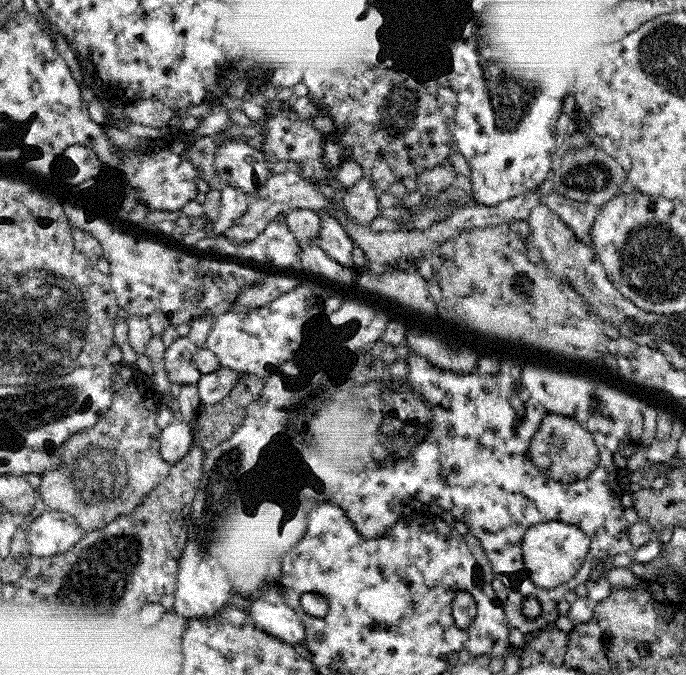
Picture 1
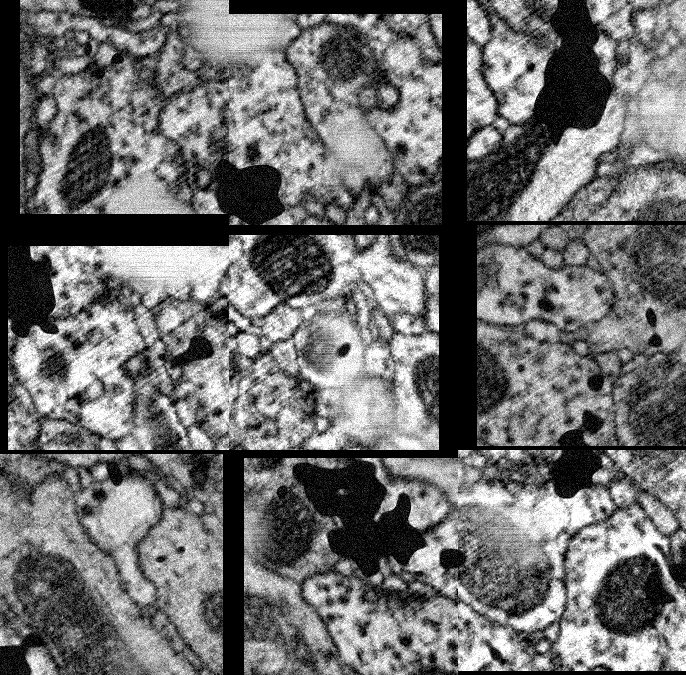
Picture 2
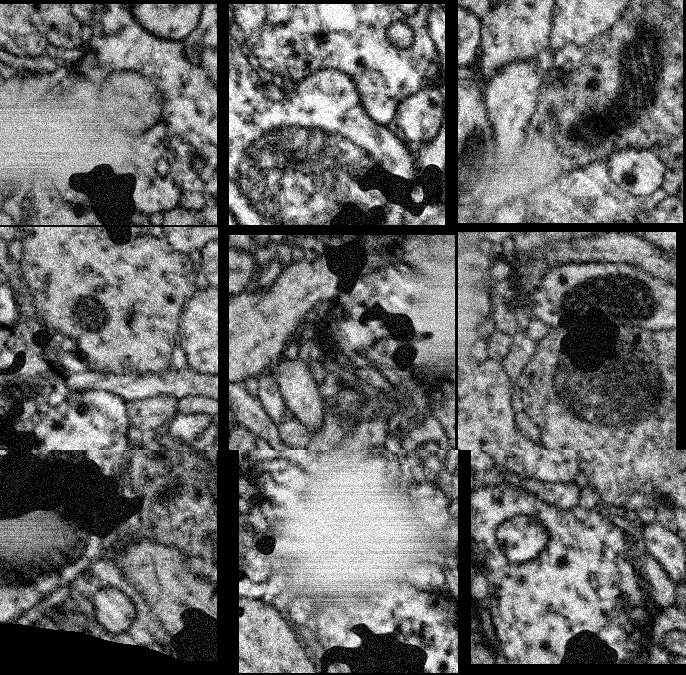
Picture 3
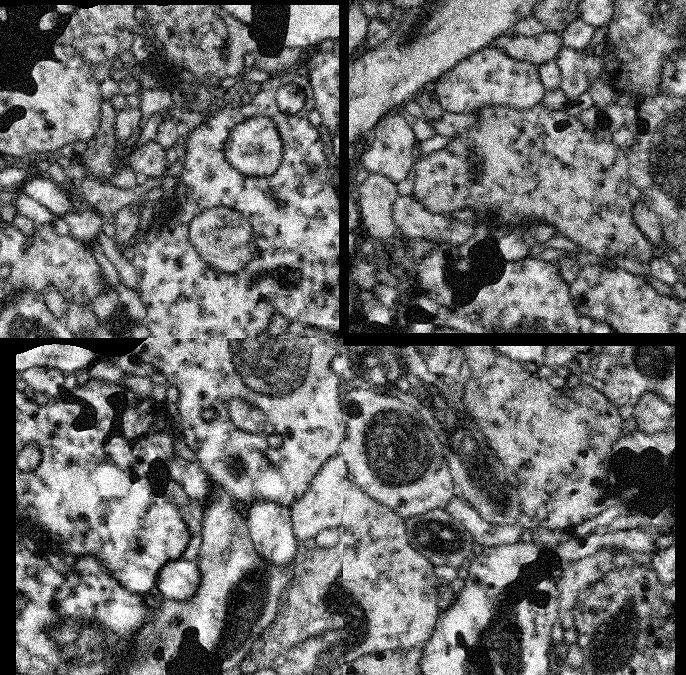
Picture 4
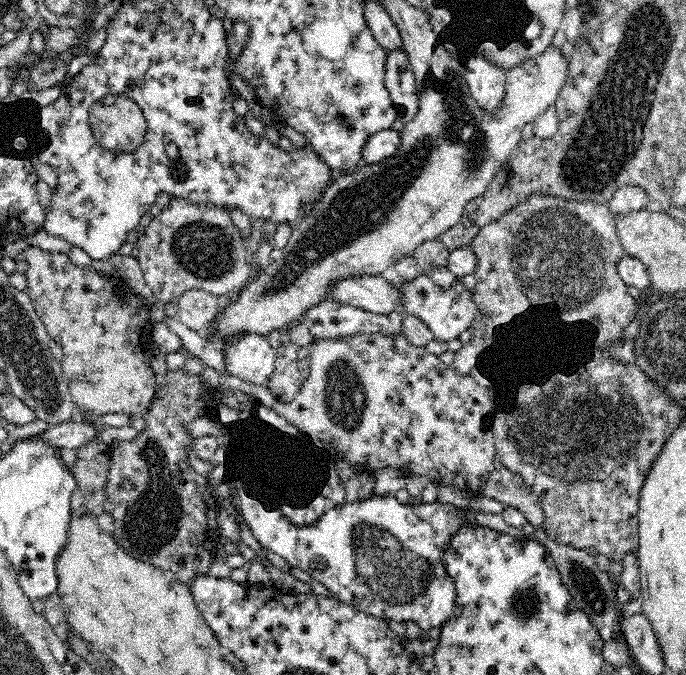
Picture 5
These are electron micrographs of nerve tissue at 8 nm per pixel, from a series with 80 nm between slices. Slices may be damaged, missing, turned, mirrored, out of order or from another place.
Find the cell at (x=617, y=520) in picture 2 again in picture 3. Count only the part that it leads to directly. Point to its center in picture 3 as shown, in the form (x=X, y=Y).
(x=580, y=604)

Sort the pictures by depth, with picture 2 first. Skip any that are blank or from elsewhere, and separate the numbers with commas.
2, 5, 4, 1, 3

